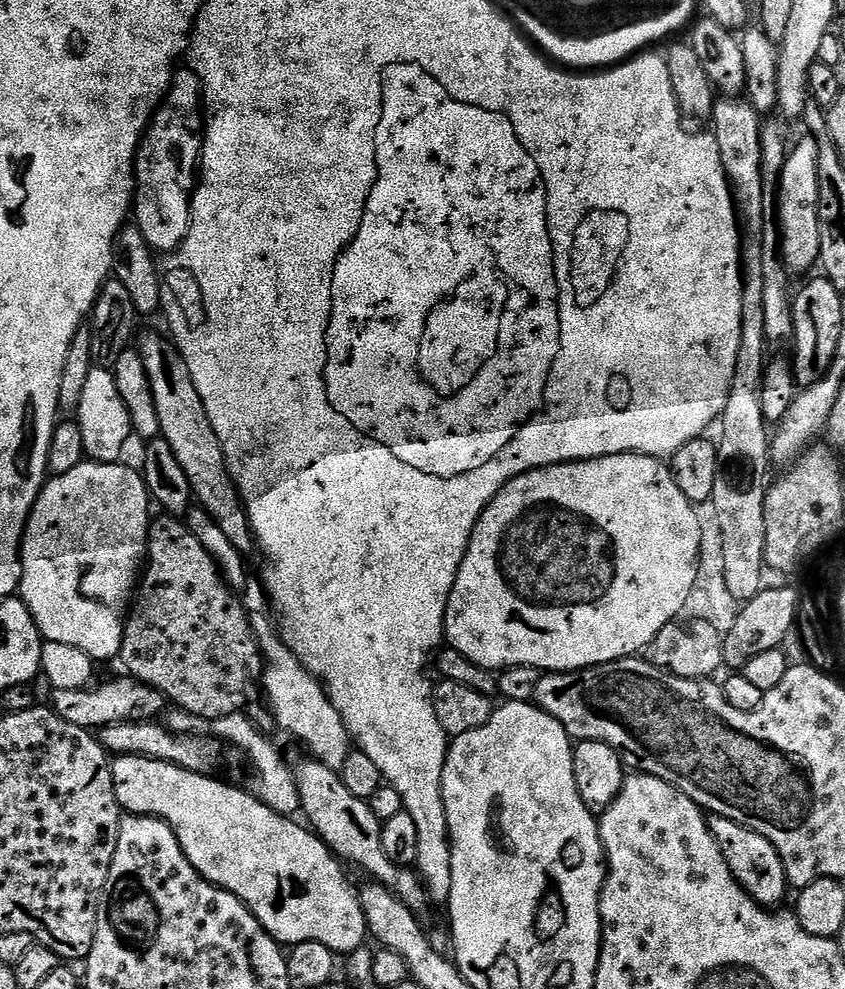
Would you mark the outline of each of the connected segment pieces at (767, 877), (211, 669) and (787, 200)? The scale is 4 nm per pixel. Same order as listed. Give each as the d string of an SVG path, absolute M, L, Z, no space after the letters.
M715 814L708 816L708 829L714 834L714 842L718 842L718 850L722 850L722 858L730 866L734 878L743 888L757 900L763 908L775 909L790 892L788 875L784 872L784 863L778 850L764 837L745 824L734 822L725 816Z
M160 514L160 517L153 519L148 525L148 550L146 553L146 567L142 572L142 579L138 584L138 591L134 596L134 603L124 621L124 637L120 647L119 663L124 663L123 671L134 680L141 680L146 686L158 690L163 694L169 705L175 706L181 712L194 714L200 720L211 722L221 720L227 716L234 716L245 711L244 703L248 700L248 691L252 683L259 681L262 676L262 657L260 655L260 644L256 641L254 630L248 621L249 609L239 600L237 593L224 580L220 567L216 565L216 559L194 538L194 534L188 529L183 519L172 514Z
M809 134L793 143L780 175L778 201L780 200L780 255L789 273L808 272L817 267L822 246L822 234L818 231L818 142Z

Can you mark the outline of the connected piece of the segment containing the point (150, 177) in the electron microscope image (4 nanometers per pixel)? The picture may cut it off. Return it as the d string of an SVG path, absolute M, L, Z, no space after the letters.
M191 70L177 71L166 102L152 115L136 151L134 222L157 254L175 252L190 230L192 193L198 183L205 127L204 88L198 74Z

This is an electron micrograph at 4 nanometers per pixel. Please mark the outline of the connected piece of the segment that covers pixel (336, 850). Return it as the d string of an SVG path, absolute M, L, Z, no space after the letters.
M315 758L307 759L300 765L295 765L294 775L296 789L300 794L302 816L305 816L303 819L310 825L311 831L315 832L332 851L333 856L345 865L353 864L354 867L361 868L368 878L386 886L399 900L406 902L412 912L424 914L428 904L430 905L428 890L411 867L392 864L390 858L386 858L386 850L382 850L382 821L374 814L368 802L346 790L346 782L337 769L326 766Z

